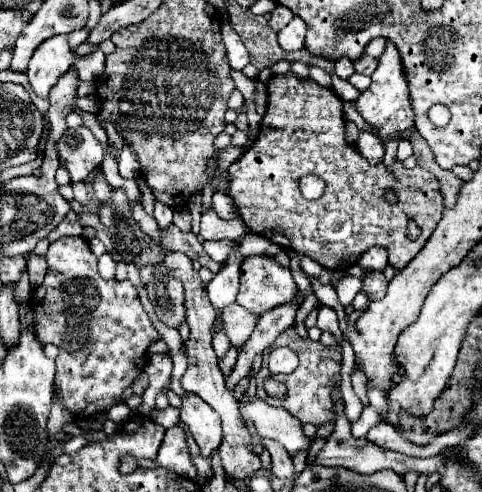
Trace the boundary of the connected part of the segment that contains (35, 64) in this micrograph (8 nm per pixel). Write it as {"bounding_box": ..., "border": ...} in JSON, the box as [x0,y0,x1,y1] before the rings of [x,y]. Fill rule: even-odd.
{"bounding_box":[26,34,74,98],"border":[[[64,34],[52,36],[42,42],[34,56],[30,58],[26,76],[30,80],[30,88],[38,98],[48,98],[52,86],[58,82],[62,72],[66,72],[74,62],[74,56],[68,48],[68,40]]]}

